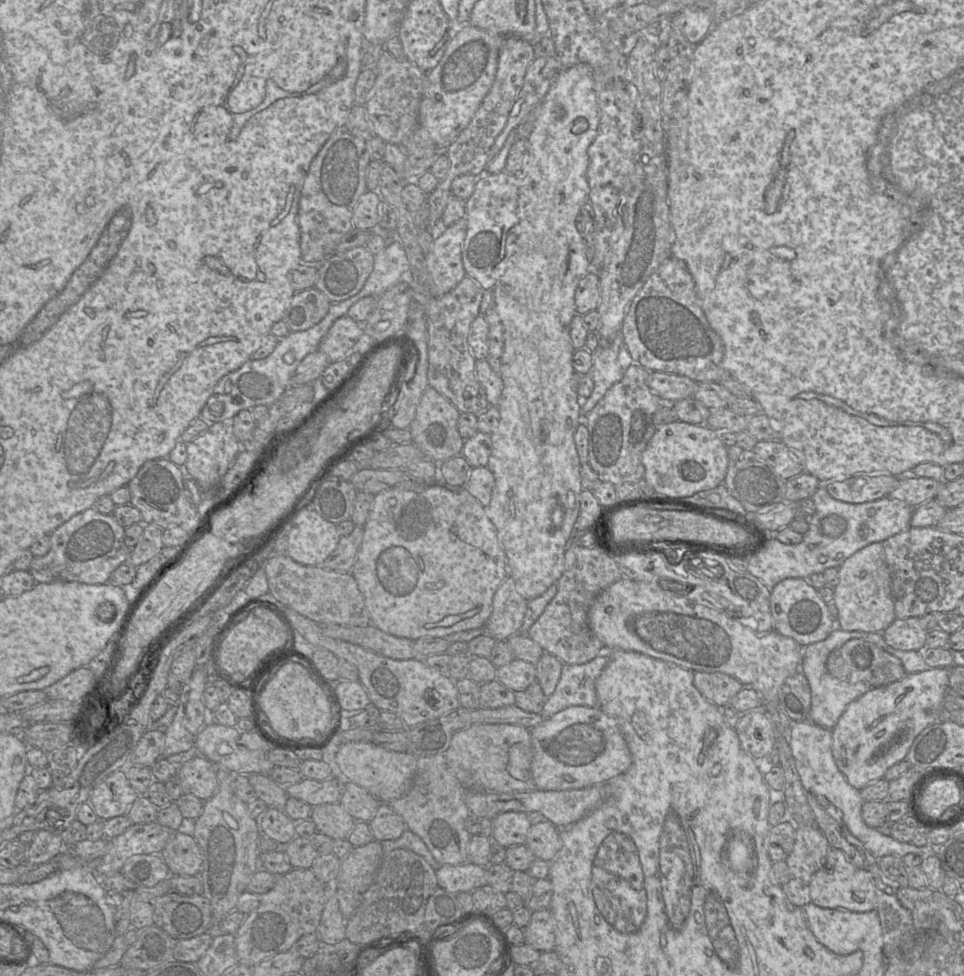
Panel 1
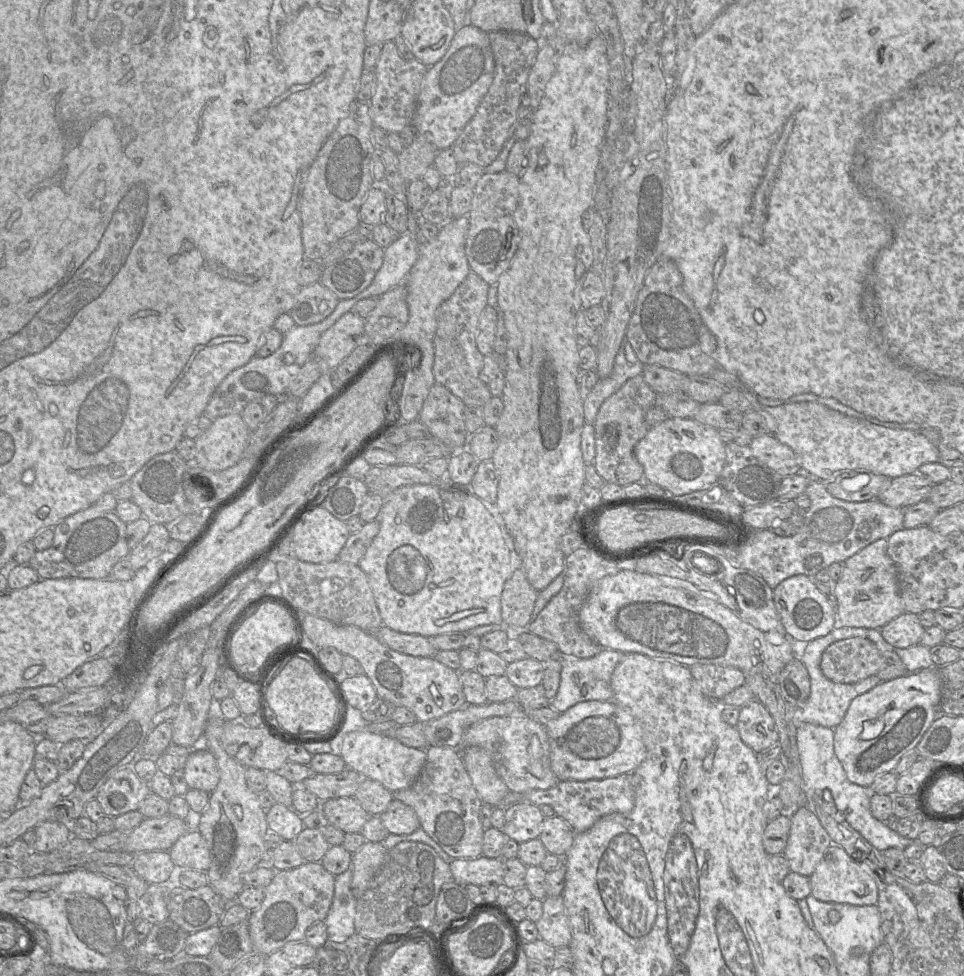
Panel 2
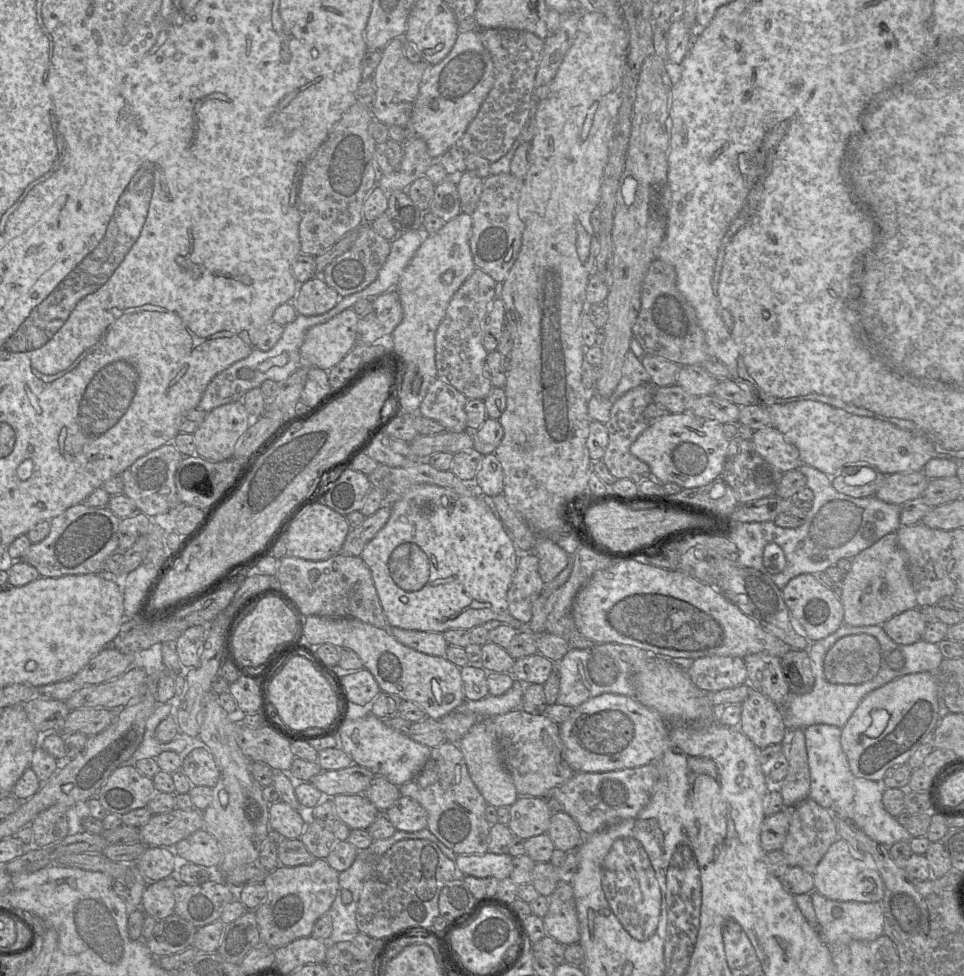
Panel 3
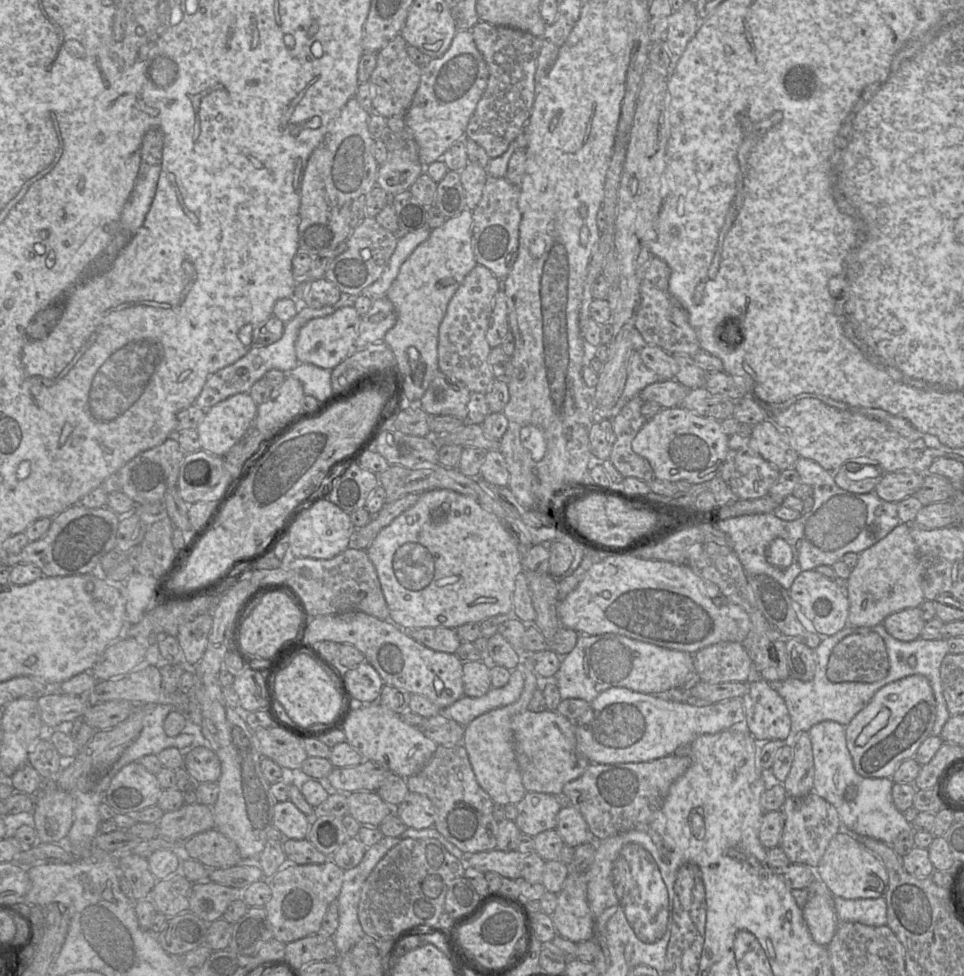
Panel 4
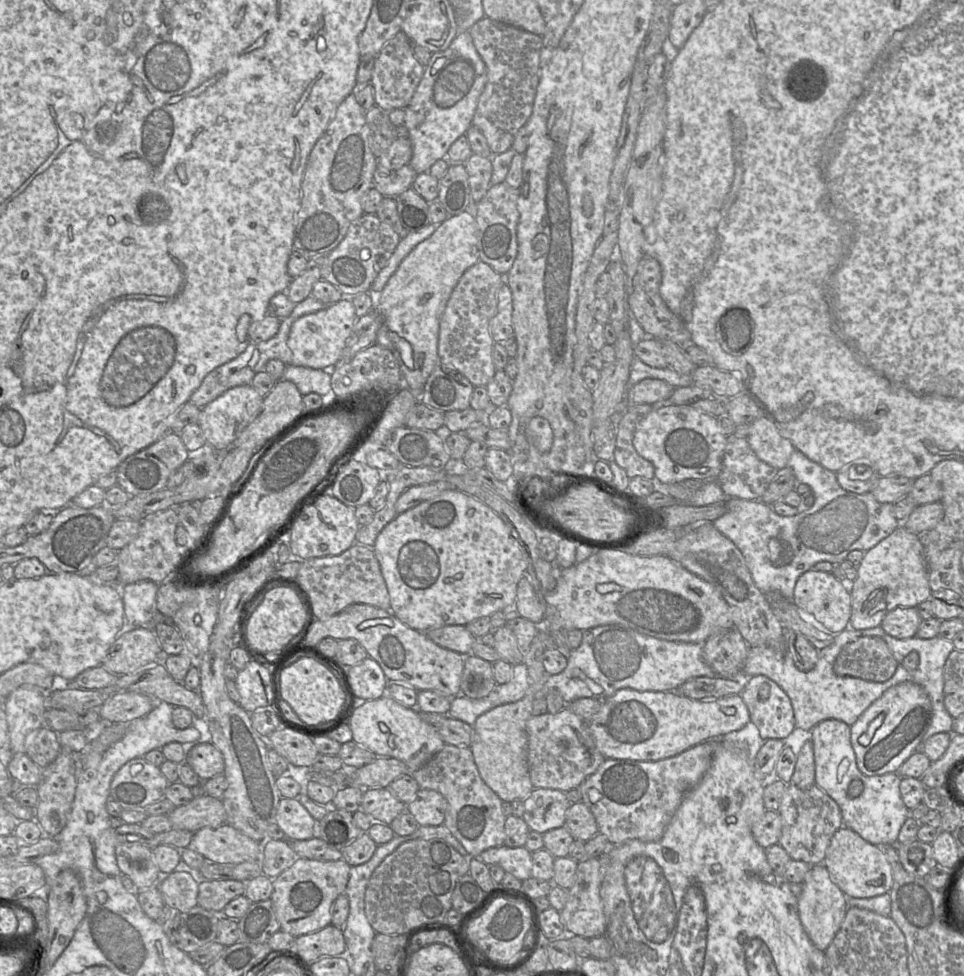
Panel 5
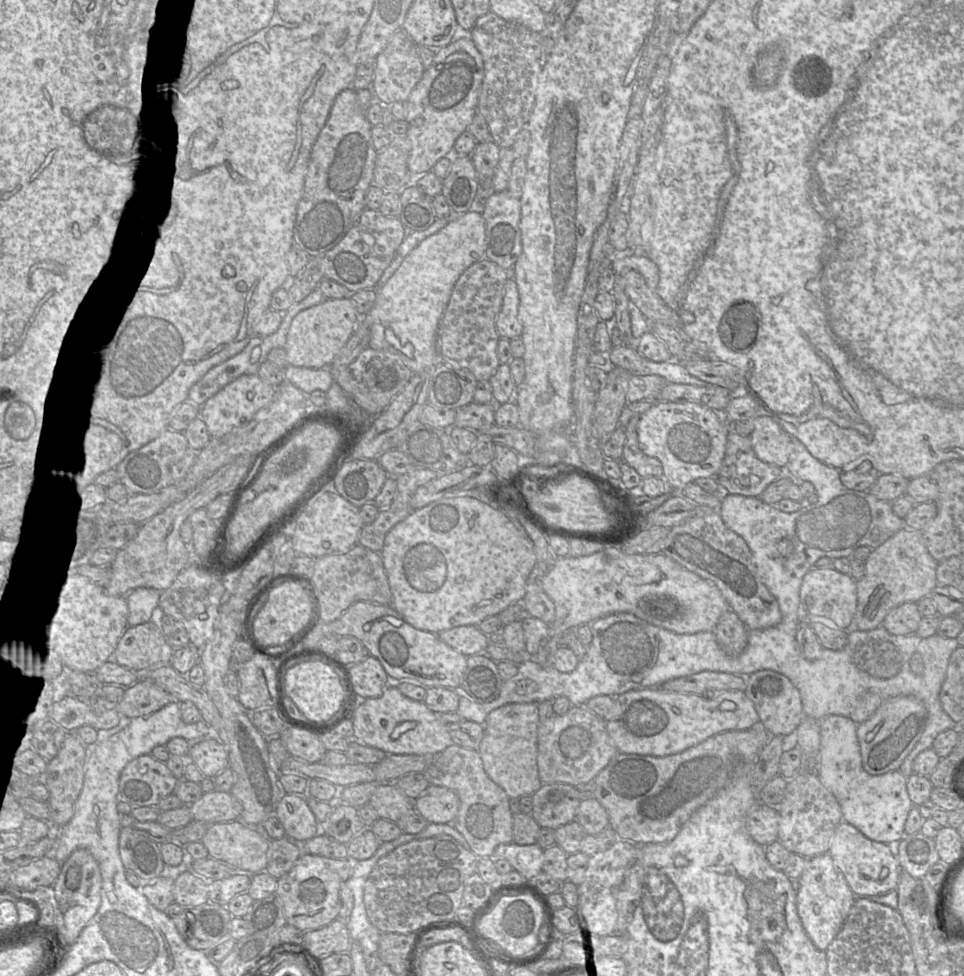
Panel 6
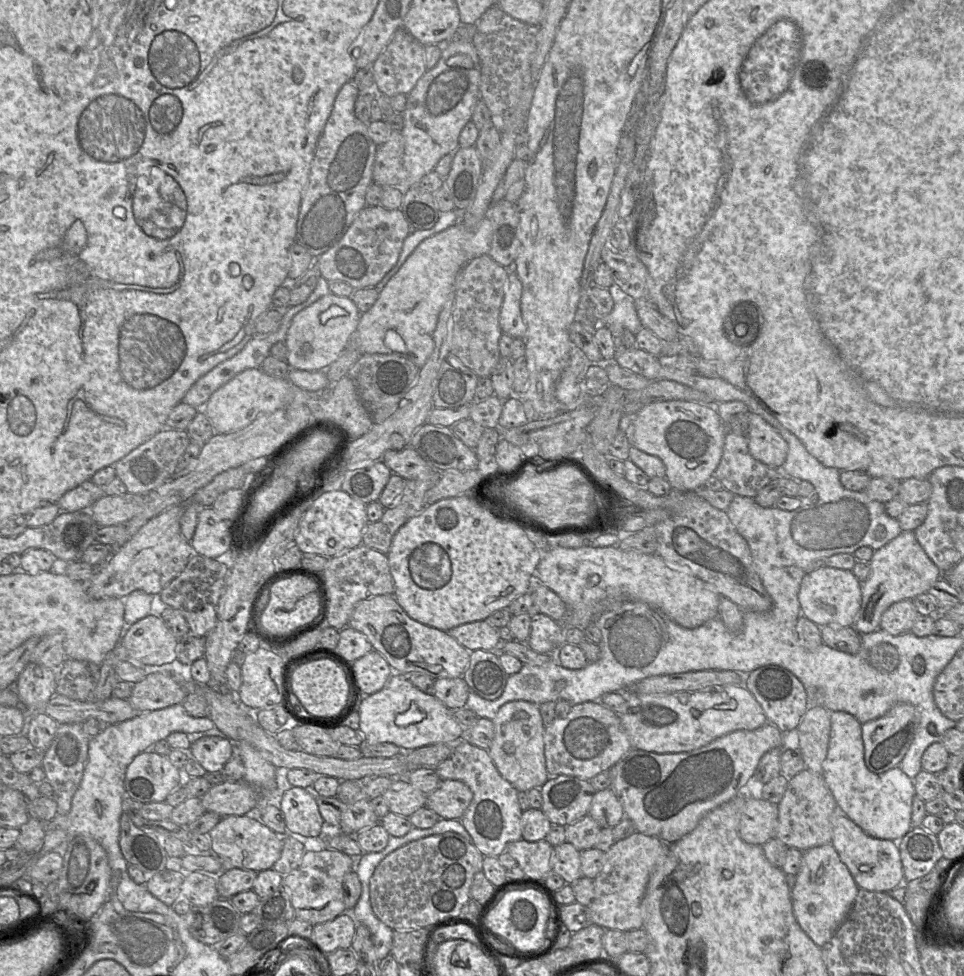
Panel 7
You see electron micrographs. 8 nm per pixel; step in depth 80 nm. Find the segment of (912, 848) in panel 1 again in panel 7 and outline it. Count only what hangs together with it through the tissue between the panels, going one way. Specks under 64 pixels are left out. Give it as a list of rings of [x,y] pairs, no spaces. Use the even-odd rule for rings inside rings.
[[[831,712],[830,740],[822,777],[837,806],[870,837],[899,842],[912,829],[914,781],[899,767],[883,774],[875,774],[866,767],[862,724],[847,712]]]

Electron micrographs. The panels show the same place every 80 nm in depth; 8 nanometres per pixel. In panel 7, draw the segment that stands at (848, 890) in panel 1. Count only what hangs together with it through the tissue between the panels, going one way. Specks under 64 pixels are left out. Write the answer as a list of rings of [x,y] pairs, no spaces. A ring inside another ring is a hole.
[[[839,807],[833,817],[831,844],[841,861],[847,866],[859,889],[887,892],[905,881],[898,842],[870,837]]]

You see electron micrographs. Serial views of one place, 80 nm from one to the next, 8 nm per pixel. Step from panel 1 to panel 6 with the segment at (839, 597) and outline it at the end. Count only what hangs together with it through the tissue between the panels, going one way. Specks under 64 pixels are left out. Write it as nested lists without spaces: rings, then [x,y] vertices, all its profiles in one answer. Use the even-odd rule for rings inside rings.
[[[902,528],[881,546],[871,551],[865,574],[856,582],[857,610],[853,629],[868,631],[881,626],[887,613],[903,603],[917,603],[938,585],[938,562],[928,552],[919,530]]]

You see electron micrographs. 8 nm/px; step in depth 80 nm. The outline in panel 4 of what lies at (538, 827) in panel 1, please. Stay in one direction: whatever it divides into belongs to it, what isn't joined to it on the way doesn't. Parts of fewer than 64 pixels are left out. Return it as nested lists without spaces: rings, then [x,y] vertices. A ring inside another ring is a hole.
[[[572,805],[561,808],[557,815],[555,830],[565,845],[577,847],[590,838],[587,822],[580,811]]]

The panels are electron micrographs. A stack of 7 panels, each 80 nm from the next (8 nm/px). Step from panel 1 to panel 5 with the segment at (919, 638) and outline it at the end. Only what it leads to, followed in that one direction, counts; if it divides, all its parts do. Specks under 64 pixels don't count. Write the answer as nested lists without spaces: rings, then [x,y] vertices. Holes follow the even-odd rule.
[[[897,607],[884,616],[880,626],[892,637],[906,639],[916,636],[921,622],[917,607]]]

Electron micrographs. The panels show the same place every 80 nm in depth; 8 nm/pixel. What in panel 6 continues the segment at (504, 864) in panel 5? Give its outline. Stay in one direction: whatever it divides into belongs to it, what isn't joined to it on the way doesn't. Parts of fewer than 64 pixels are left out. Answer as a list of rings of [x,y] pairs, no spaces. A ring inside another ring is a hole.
[[[514,842],[498,845],[492,859],[505,859],[513,870],[530,880],[542,872],[543,849],[537,844],[519,845]]]

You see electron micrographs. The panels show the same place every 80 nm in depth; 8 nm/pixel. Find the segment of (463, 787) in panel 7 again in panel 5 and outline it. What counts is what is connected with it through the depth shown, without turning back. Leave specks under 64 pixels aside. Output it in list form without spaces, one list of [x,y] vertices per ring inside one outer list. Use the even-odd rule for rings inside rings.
[[[420,789],[413,801],[406,804],[419,826],[436,826],[444,823],[448,803],[437,791]]]

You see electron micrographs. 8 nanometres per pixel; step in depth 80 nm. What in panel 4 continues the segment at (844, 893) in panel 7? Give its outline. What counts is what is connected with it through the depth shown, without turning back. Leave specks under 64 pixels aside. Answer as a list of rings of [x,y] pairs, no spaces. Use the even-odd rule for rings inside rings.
[[[817,877],[808,890],[810,896],[802,915],[813,940],[827,947],[839,926],[834,895]]]

